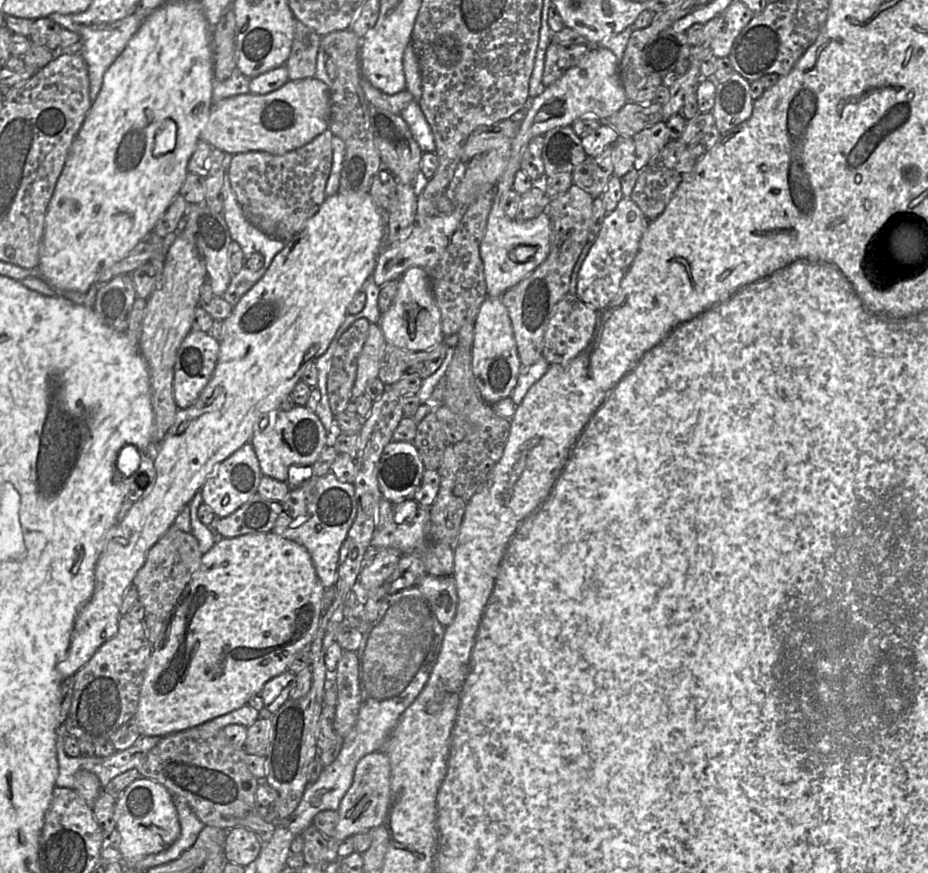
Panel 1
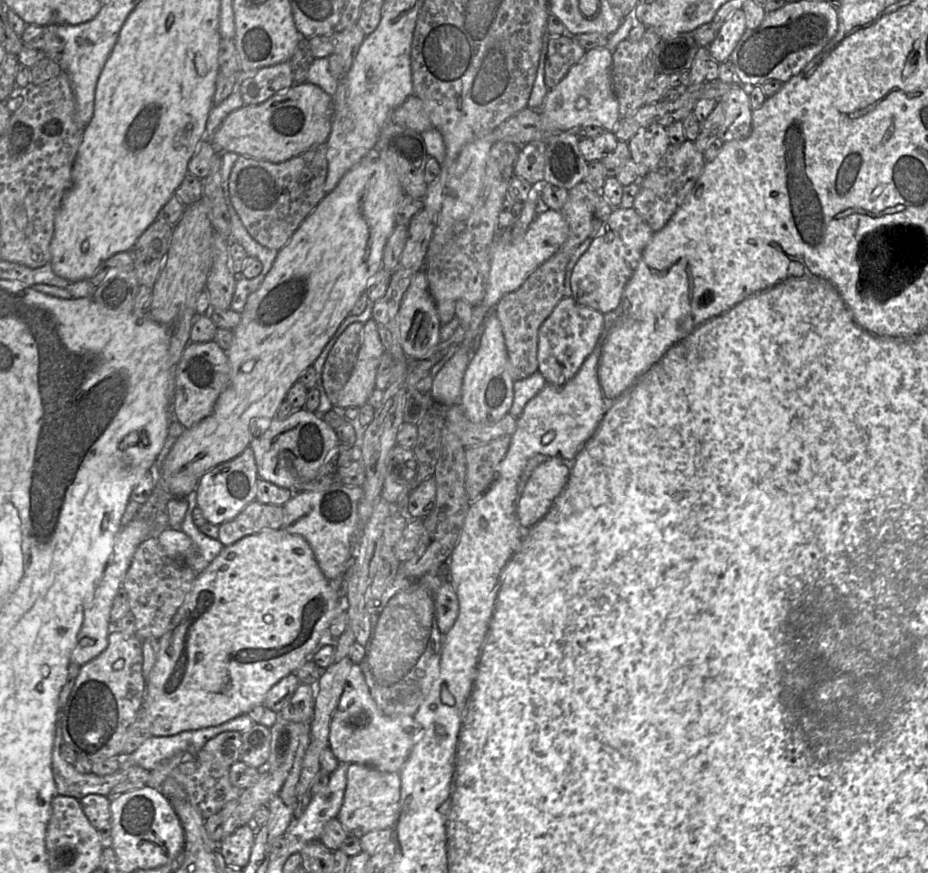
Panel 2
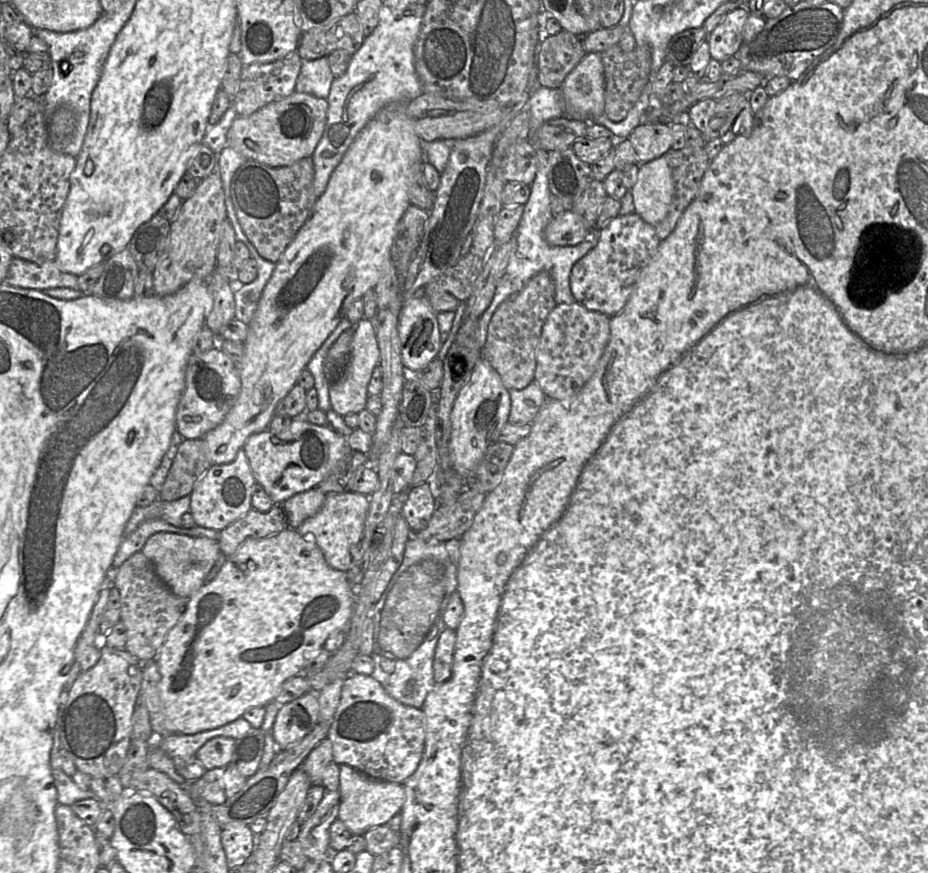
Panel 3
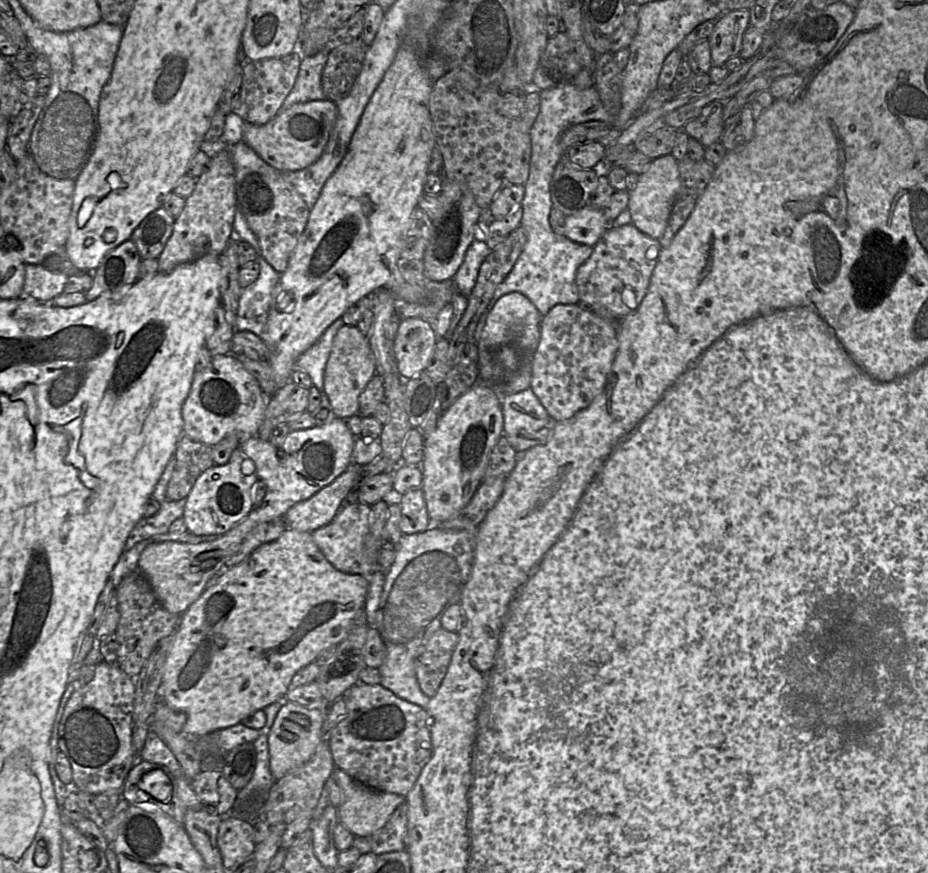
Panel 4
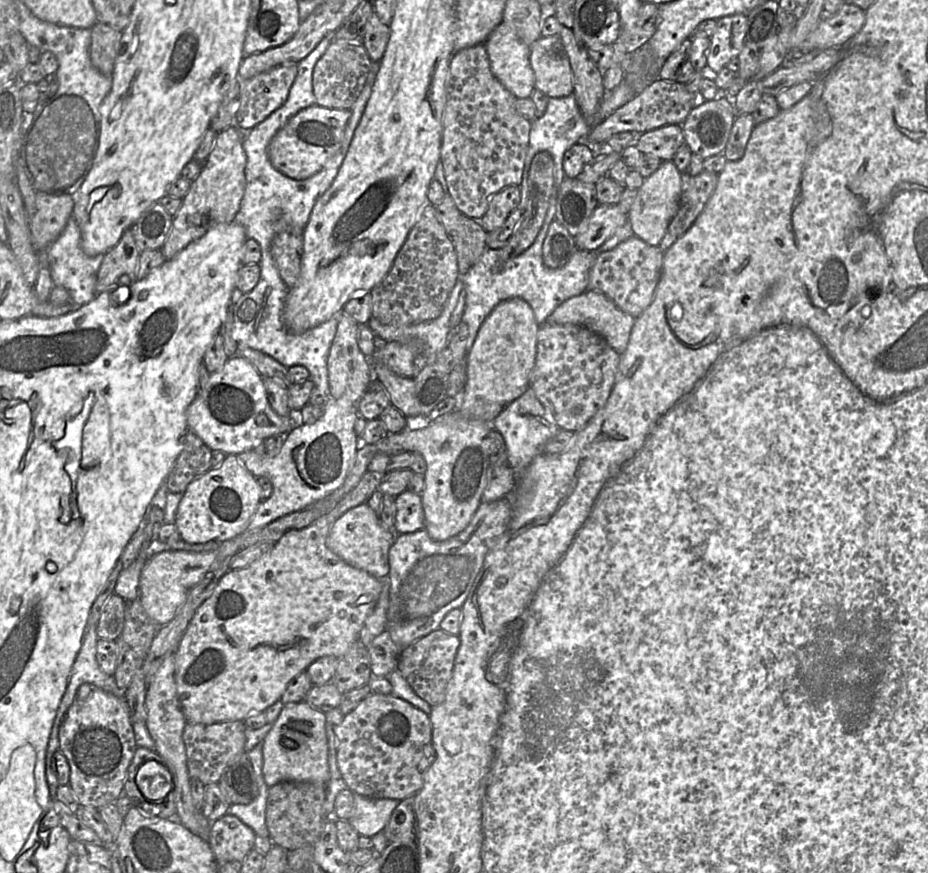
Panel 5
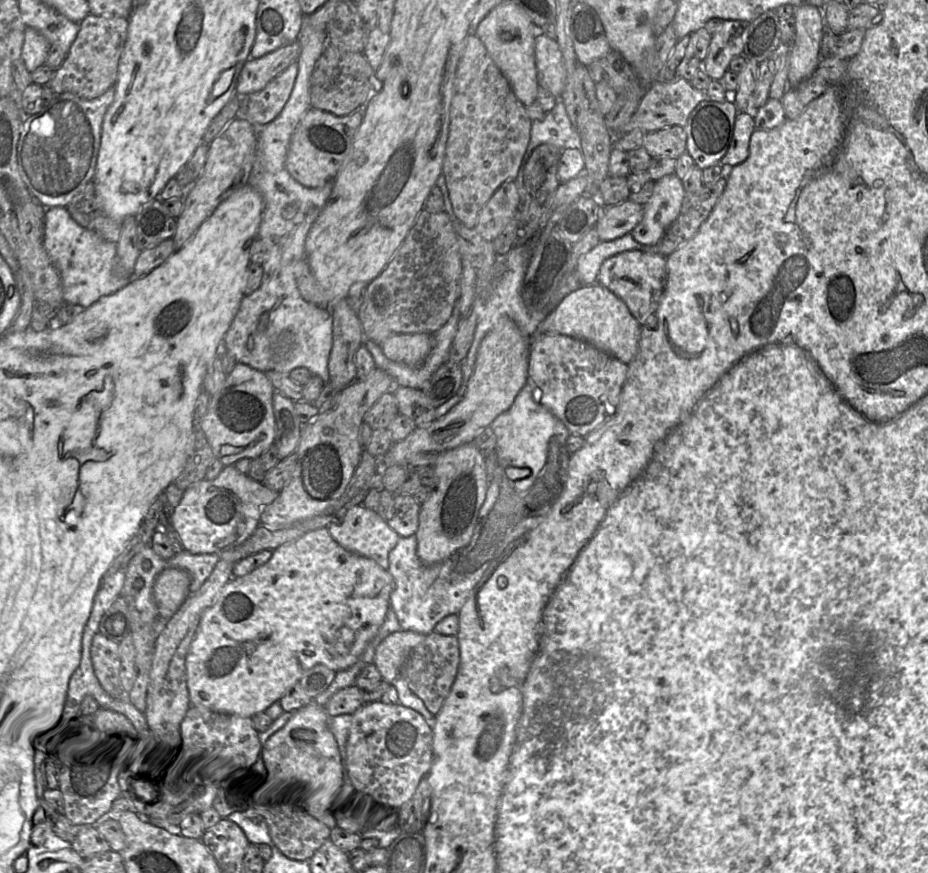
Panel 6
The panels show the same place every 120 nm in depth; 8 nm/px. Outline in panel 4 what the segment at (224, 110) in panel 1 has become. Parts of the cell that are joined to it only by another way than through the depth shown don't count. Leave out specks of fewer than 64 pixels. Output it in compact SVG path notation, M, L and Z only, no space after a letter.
M329 100L298 103L281 109L263 125L244 122L242 140L266 163L280 172L302 170L318 160L326 147L337 119L337 105Z

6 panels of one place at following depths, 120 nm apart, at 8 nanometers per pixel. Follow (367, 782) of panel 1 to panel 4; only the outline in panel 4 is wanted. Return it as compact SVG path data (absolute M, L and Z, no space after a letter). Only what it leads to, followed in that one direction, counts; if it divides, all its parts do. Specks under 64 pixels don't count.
M337 767L334 769L332 777L339 783L343 791L343 803L338 808L339 820L355 836L370 837L379 831L395 809L406 801L406 798L401 795L369 788Z

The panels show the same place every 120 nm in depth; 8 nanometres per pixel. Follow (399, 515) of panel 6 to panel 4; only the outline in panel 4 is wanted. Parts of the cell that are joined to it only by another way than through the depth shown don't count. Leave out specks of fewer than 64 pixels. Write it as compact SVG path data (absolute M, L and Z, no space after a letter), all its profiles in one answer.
M421 487L396 496L396 502L399 503L401 510L399 527L402 534L423 532L433 524L427 512Z

